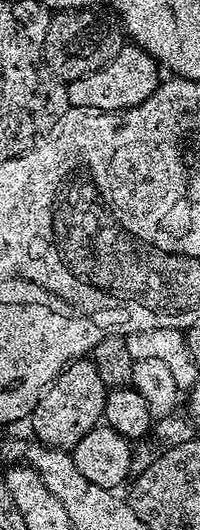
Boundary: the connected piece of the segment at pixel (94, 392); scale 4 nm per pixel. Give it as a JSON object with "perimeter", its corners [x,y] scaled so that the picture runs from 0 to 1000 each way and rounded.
{"perimeter":[[[455,675],[380,677],[325,692],[305,708],[270,717],[190,757],[150,785],[175,834],[215,836],[225,843],[280,843],[300,851],[355,853],[520,789],[520,766],[545,732],[520,728],[510,711],[490,711],[490,696],[465,689]]]}

